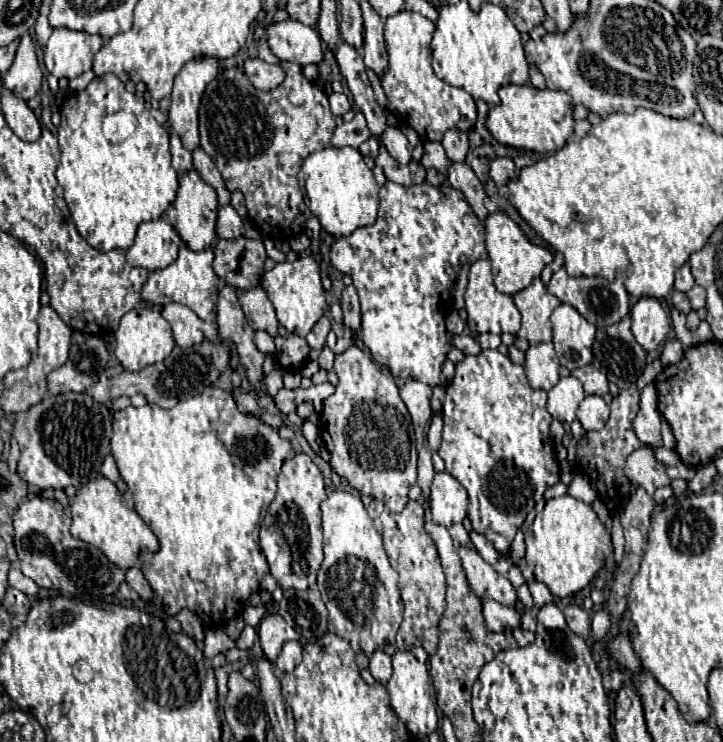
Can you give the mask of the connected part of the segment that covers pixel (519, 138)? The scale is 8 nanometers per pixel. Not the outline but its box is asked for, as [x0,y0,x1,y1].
[487,84,573,152]

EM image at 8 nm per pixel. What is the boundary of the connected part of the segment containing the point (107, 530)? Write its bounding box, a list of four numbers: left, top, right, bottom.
[71,476,159,570]

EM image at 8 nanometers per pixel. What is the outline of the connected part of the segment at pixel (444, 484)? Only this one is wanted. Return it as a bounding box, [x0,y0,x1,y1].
[431,474,467,526]

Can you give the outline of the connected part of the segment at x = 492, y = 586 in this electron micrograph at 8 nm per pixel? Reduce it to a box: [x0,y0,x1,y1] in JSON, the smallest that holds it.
[457,546,517,606]

